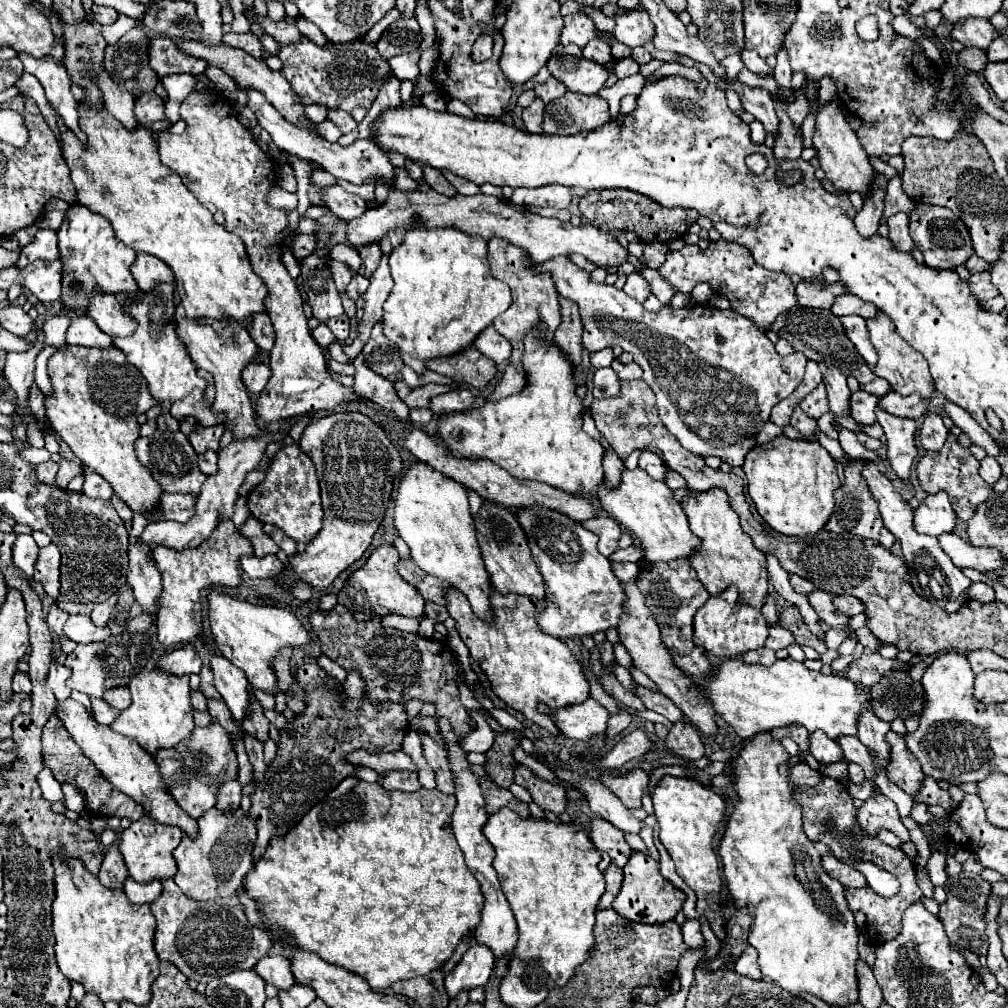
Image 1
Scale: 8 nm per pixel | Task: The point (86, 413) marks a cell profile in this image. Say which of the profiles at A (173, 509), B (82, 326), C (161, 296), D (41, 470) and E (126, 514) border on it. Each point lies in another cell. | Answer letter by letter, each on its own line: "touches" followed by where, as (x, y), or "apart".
A: touches (158, 507)
B: touches (90, 347)
C: touches (139, 371)
D: apart
E: touches (124, 503)

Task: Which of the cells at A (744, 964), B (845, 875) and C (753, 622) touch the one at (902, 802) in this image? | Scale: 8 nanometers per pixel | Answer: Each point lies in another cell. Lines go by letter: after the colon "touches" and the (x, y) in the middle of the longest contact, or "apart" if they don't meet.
A: apart
B: apart
C: apart

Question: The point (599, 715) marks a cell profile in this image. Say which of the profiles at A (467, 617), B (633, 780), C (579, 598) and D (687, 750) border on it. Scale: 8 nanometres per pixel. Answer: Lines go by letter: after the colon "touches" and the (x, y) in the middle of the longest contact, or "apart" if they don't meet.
A: touches (565, 706)
B: apart
C: apart
D: apart

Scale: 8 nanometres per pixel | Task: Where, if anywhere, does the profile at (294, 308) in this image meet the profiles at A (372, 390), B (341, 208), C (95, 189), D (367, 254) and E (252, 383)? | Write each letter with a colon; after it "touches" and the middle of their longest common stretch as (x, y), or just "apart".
A: touches (358, 394)
B: apart
C: touches (251, 265)
D: apart
E: touches (267, 381)

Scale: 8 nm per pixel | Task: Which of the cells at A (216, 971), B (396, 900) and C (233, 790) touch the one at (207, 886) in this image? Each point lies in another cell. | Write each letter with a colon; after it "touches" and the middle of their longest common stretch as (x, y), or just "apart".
A: touches (196, 899)
B: touches (246, 875)
C: touches (225, 811)

